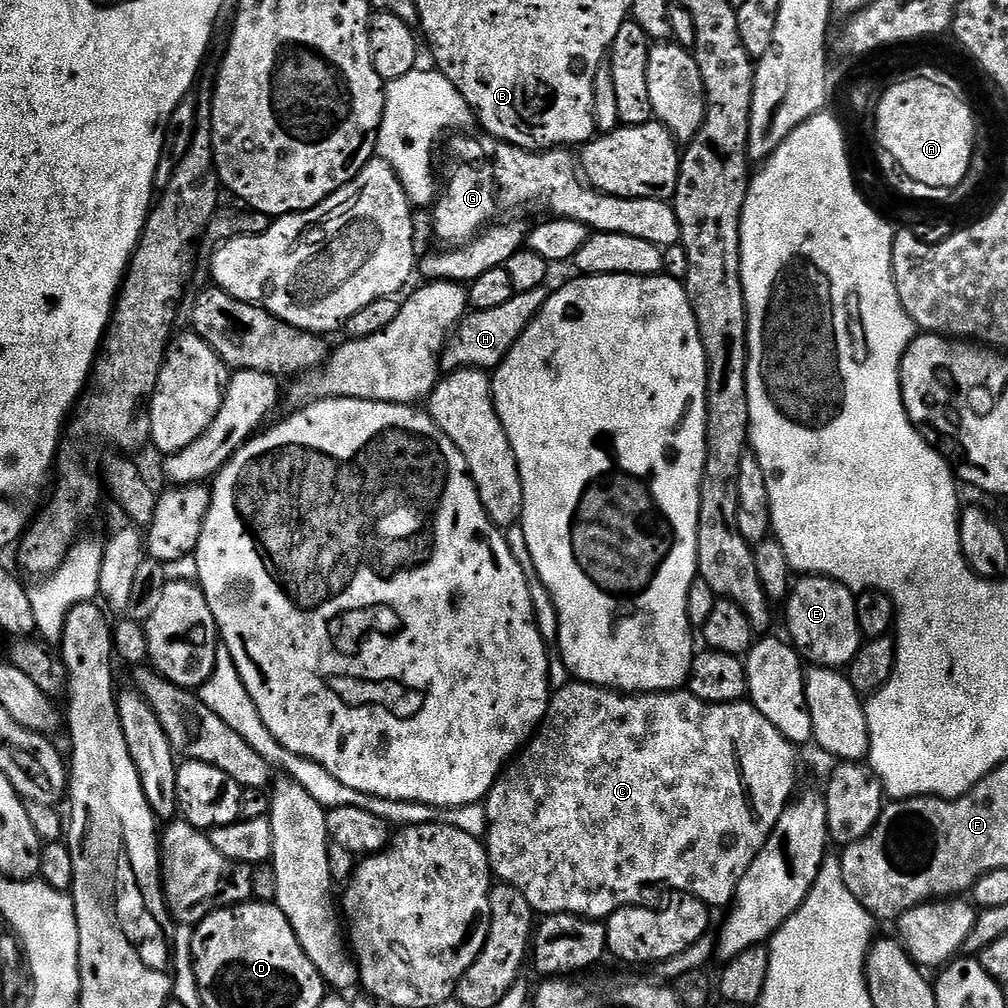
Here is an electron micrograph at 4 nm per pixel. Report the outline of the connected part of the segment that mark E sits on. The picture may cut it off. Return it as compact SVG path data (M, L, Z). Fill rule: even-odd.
M808 574L793 583L786 607L787 635L805 661L822 668L840 670L856 657L862 637L856 617L856 596L851 588L829 576Z

